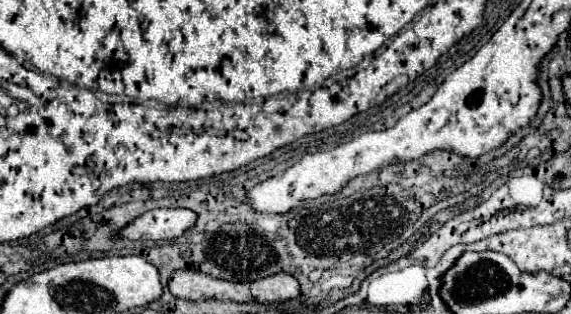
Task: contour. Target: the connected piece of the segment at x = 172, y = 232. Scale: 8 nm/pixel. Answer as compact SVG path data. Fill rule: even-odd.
M157 208L139 216L133 224L117 232L129 240L163 240L177 238L195 222L195 212L185 208Z

